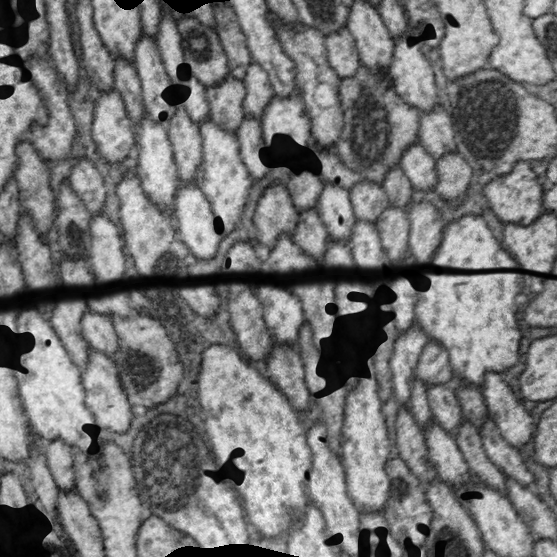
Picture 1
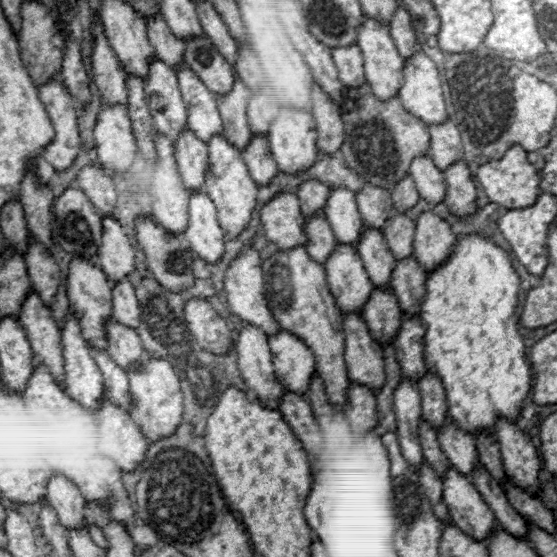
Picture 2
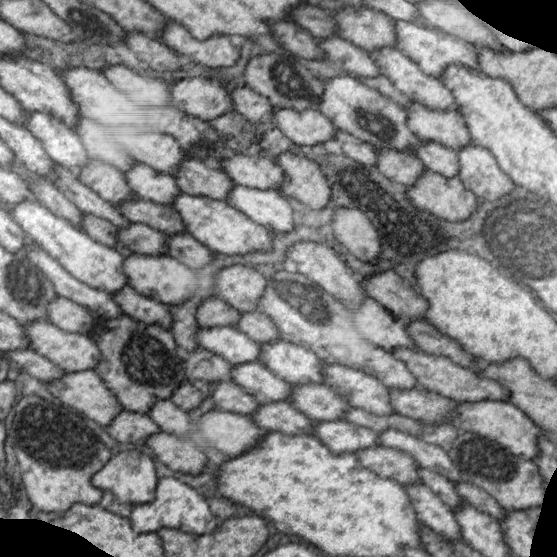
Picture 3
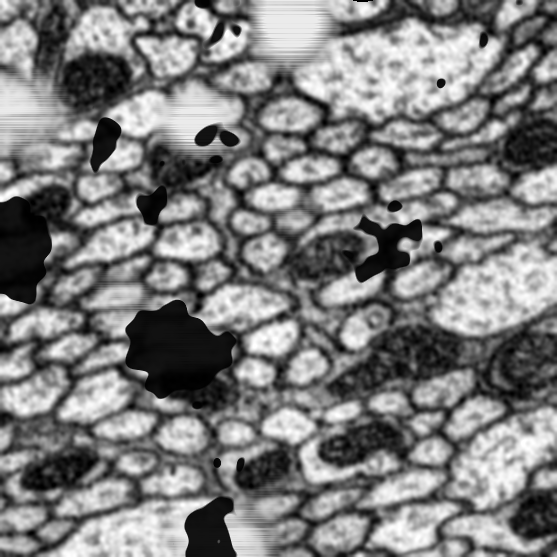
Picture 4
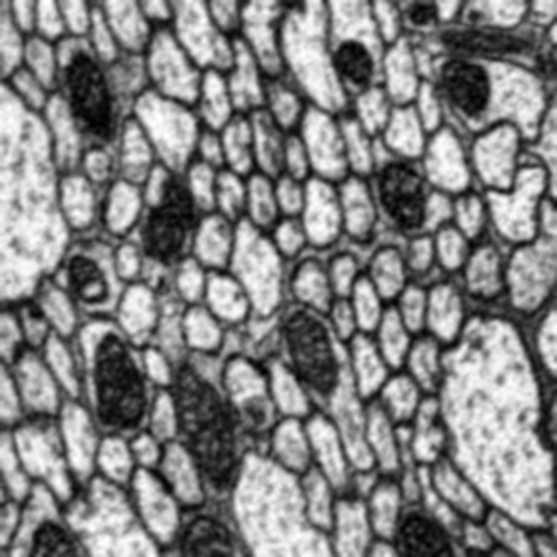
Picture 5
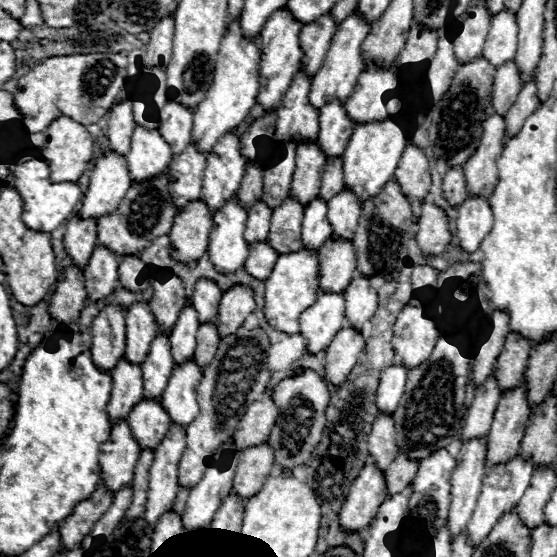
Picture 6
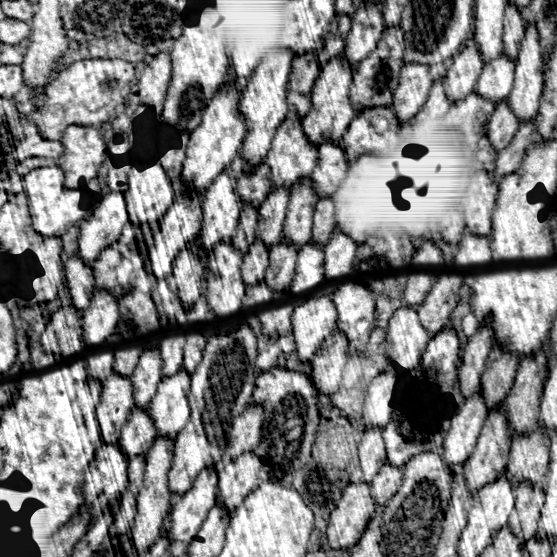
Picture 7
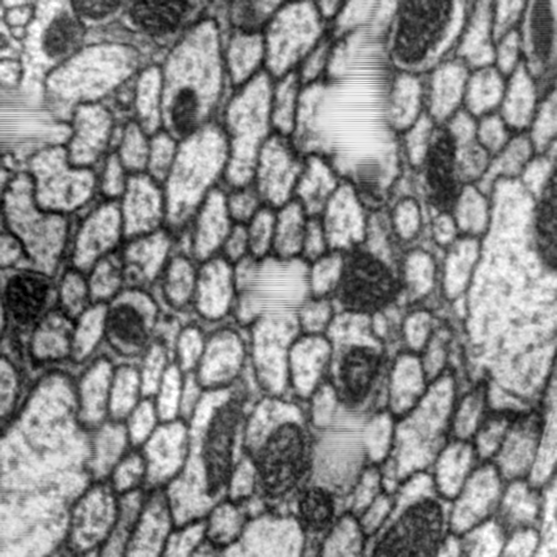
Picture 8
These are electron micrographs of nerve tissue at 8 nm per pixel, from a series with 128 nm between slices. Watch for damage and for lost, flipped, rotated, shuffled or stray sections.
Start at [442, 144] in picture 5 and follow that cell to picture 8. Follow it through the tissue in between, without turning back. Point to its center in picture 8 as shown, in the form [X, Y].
[101, 233]

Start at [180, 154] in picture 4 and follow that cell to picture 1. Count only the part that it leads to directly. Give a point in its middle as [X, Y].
[377, 126]

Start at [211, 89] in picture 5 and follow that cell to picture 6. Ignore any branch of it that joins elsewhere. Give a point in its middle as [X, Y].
[336, 127]

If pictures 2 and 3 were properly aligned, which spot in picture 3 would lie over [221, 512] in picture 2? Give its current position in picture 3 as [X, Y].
[519, 272]

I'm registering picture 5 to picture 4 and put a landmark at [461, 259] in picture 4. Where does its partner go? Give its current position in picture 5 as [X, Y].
[301, 462]

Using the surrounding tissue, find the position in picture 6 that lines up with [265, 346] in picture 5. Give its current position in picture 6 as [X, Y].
[291, 346]

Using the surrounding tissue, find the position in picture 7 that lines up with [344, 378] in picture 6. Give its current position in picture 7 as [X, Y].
[341, 363]

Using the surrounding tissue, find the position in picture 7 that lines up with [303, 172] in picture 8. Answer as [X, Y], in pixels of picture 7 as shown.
[305, 184]

